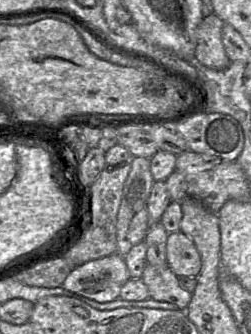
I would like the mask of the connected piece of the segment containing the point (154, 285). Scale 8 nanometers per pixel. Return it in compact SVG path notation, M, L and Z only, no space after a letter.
M169 265L145 266L141 279L148 287L150 298L175 304L180 310L186 310L192 293L182 287L179 277Z

